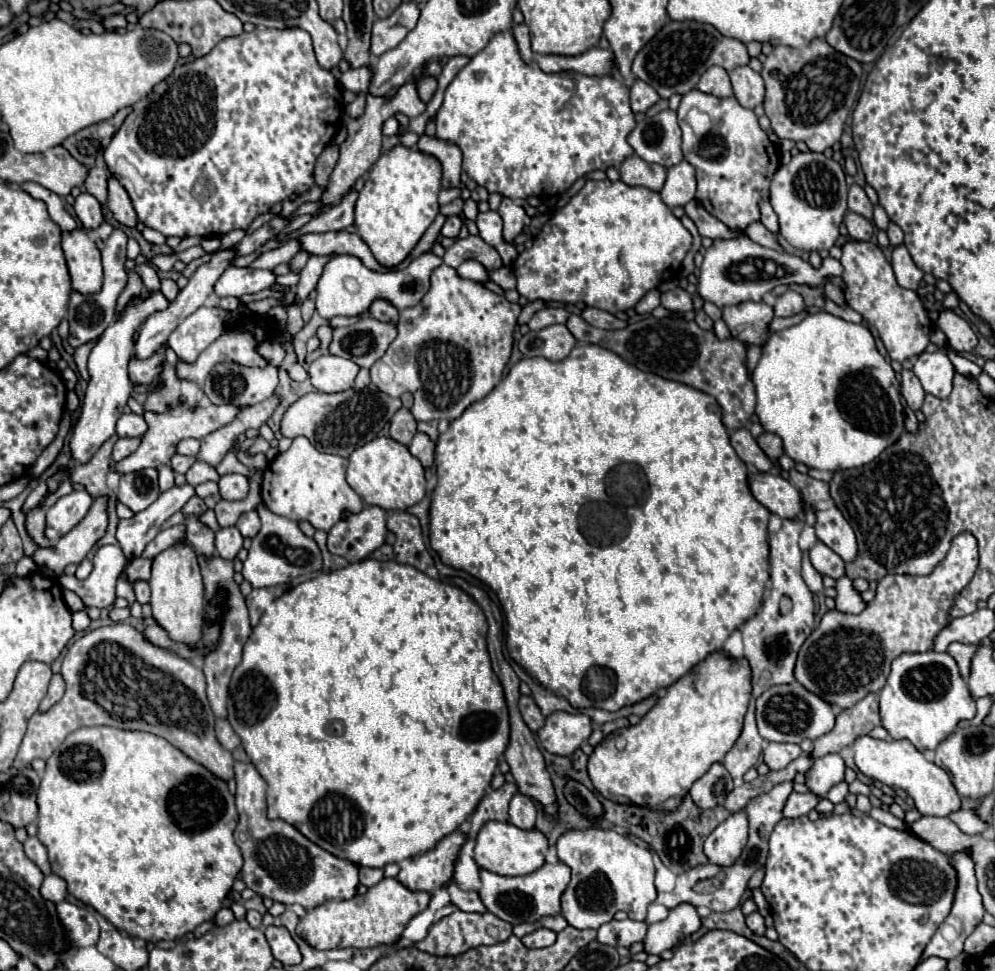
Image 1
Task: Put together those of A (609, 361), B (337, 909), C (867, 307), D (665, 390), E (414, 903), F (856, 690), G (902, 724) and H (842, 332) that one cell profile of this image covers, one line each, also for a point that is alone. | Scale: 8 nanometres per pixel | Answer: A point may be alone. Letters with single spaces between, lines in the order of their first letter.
A D
B E
C
F
G
H

